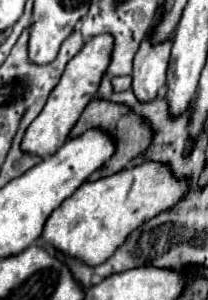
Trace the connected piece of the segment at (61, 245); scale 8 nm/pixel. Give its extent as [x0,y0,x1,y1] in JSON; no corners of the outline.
[42,162,188,266]

